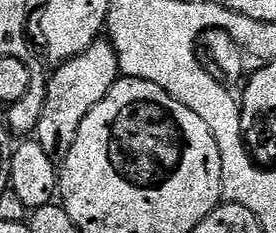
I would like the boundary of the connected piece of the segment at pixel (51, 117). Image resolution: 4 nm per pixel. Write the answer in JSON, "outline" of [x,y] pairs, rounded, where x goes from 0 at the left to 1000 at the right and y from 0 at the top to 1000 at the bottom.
{"outline":[[[373,159],[348,167],[279,245],[210,275],[196,300],[199,326],[167,343],[163,468],[149,468],[149,519],[120,579],[149,639],[163,639],[185,687],[214,708],[236,674],[250,674],[250,639],[264,639],[264,605],[279,605],[293,519],[308,519],[308,502],[322,502],[337,464],[373,429],[380,399],[409,382],[438,309],[413,193]]]}

